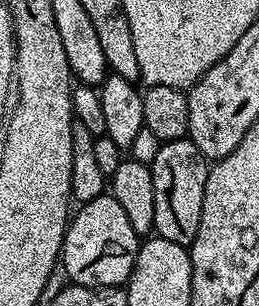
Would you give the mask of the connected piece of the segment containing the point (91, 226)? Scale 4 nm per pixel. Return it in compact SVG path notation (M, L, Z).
M105 194L80 204L71 213L60 260L71 283L80 284L84 288L112 290L127 285L141 243L142 238L134 226L130 226L130 218L126 218L122 206L118 206L111 194Z

